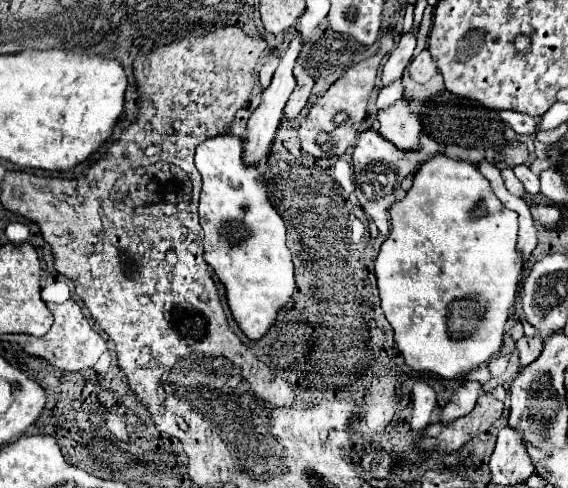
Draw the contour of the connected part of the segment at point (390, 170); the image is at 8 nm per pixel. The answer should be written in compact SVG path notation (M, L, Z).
M366 129L360 133L360 139L354 147L352 161L354 161L354 183L356 183L356 197L366 211L368 217L372 217L374 225L378 227L380 235L386 235L390 231L390 221L388 221L388 209L396 201L394 191L400 187L400 183L418 171L418 167L430 159L436 153L434 141L428 137L420 139L420 151L400 151L398 147L392 147L378 131Z

